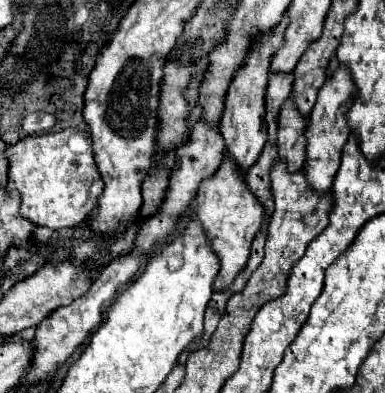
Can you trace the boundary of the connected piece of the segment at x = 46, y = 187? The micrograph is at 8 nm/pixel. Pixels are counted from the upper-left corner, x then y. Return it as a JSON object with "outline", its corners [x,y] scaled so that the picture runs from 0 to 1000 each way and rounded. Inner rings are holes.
{"outline":[[[174,326],[158,336],[65,346],[44,366],[18,372],[13,402],[23,412],[23,468],[13,478],[55,494],[55,550],[91,575],[122,575],[132,585],[195,580],[242,539],[268,489],[268,458],[252,438],[226,336]]]}

